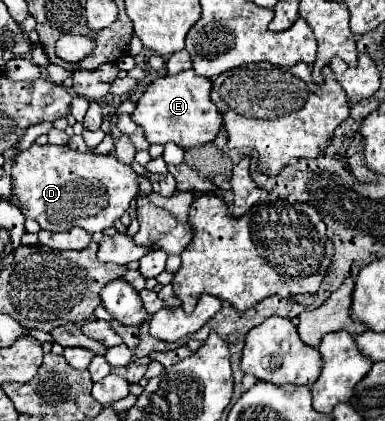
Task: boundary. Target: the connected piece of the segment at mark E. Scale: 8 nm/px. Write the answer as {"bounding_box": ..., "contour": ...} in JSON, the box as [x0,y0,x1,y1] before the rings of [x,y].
{"bounding_box":[130,70,222,148],"contour":[[[184,70],[174,76],[160,76],[148,84],[130,116],[144,130],[144,136],[150,144],[174,142],[180,148],[202,146],[212,142],[222,128],[222,116],[210,102],[210,88],[210,78],[196,76],[194,70]]]}

